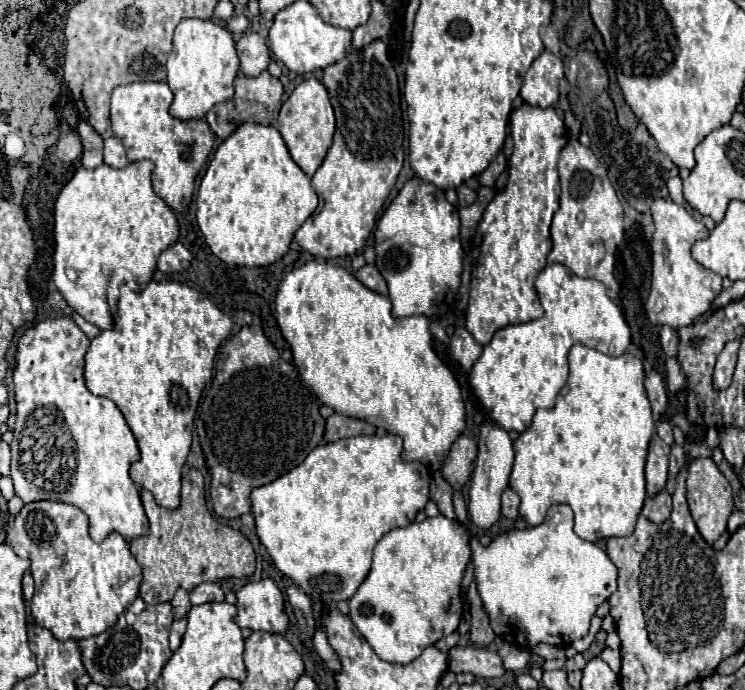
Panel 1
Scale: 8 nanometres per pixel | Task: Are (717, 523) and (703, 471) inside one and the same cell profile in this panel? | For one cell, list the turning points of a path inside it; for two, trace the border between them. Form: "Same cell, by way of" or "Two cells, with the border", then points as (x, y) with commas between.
Same cell, by way of (714, 498)

